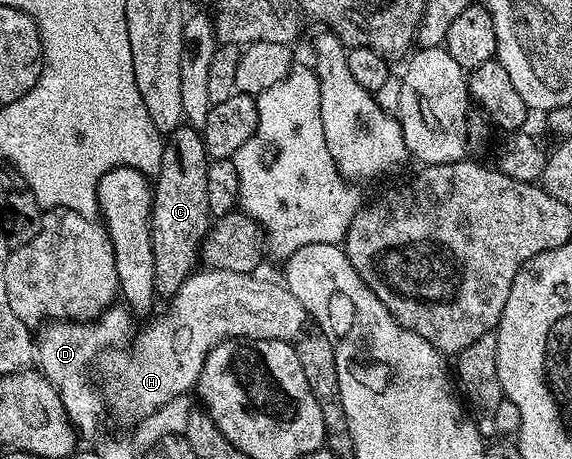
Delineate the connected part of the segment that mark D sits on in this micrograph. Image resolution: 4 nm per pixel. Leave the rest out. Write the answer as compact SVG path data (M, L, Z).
M113 306L95 320L53 320L39 329L35 363L60 391L64 412L81 437L94 435L100 428L100 419L106 416L106 401L101 391L88 380L88 371L91 368L93 371L94 361L101 354L129 343L134 332L132 322L134 316L127 307Z

